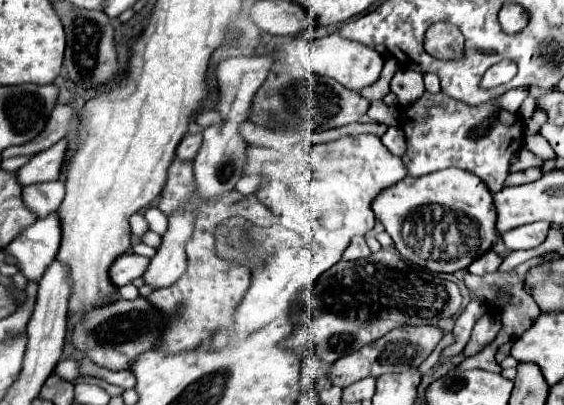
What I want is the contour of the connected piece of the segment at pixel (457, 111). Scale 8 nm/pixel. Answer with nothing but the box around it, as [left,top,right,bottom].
[400,93,522,193]

